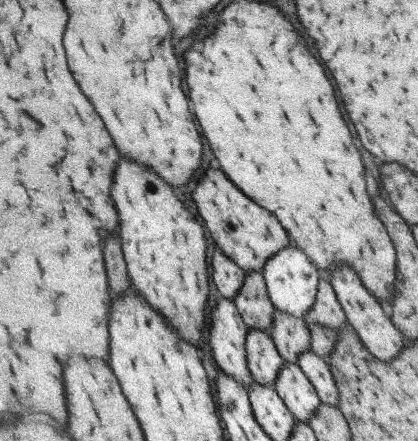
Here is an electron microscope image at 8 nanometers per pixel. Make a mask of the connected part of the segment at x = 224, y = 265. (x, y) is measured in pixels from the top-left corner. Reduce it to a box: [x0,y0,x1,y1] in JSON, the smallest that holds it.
[212,251,246,298]

